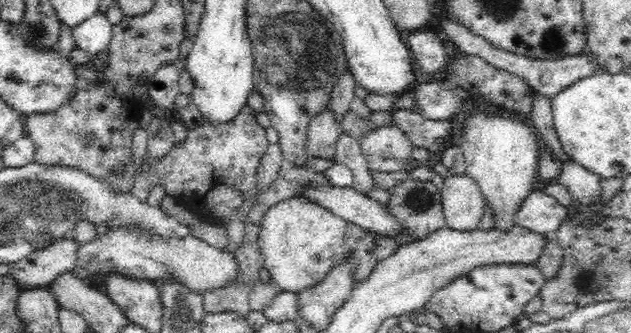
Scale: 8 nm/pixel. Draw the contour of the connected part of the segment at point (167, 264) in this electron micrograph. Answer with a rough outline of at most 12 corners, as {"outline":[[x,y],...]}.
{"outline":[[119,227],[80,244],[79,266],[203,292],[236,263],[189,234]]}

